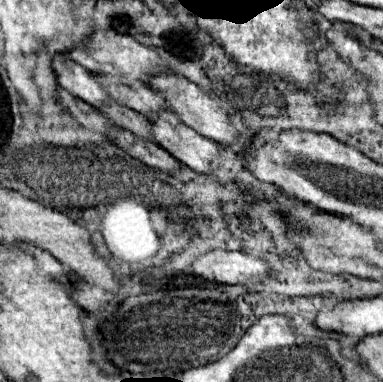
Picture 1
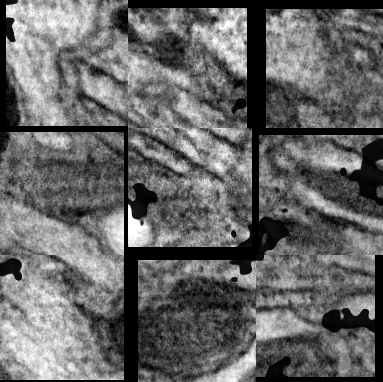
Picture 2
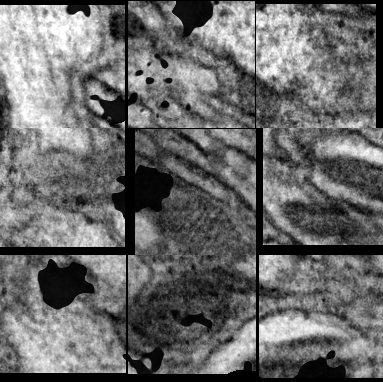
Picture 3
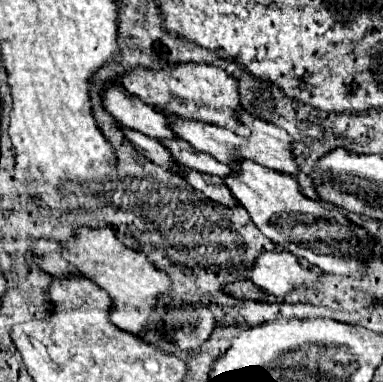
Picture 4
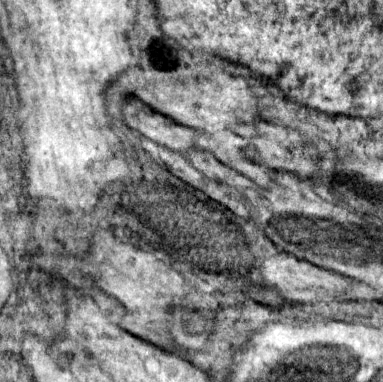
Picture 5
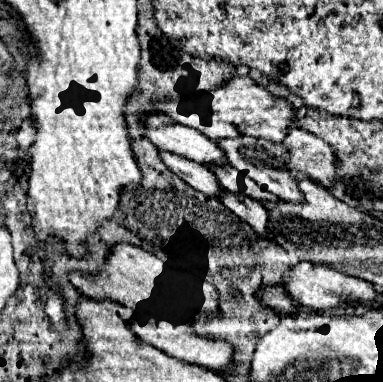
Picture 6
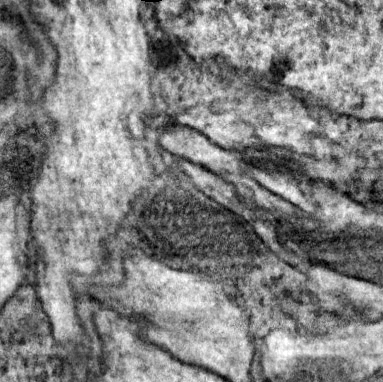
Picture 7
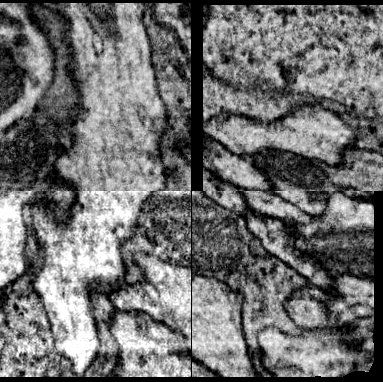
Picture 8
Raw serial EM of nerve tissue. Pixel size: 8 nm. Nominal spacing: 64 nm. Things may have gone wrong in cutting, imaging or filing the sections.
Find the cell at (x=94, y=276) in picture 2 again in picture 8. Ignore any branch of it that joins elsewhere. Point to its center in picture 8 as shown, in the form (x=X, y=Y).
(x=207, y=315)

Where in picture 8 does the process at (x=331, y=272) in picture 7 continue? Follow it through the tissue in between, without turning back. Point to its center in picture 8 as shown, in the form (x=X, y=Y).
(x=368, y=298)

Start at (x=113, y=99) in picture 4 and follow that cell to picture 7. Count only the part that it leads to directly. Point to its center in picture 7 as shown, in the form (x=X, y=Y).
(x=184, y=144)

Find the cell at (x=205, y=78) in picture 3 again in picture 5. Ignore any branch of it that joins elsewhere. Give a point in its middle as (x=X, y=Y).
(x=223, y=103)

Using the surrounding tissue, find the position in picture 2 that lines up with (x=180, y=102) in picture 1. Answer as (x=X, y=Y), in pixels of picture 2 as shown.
(x=171, y=109)

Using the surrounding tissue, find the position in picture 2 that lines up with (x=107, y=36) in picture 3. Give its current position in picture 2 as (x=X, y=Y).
(x=116, y=29)

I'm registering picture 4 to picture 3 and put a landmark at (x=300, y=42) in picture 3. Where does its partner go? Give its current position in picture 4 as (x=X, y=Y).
(x=307, y=39)

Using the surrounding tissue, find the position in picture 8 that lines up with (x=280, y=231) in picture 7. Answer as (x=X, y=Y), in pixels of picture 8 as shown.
(x=271, y=226)

